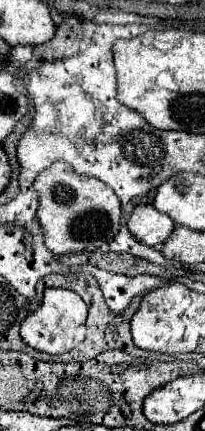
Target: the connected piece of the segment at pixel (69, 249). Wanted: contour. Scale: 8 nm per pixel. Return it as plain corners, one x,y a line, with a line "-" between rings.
56,162
38,174
34,188
40,196
38,220
44,228
46,246
54,254
92,252
104,242
110,242
120,230
120,200
102,180
82,176
66,162

